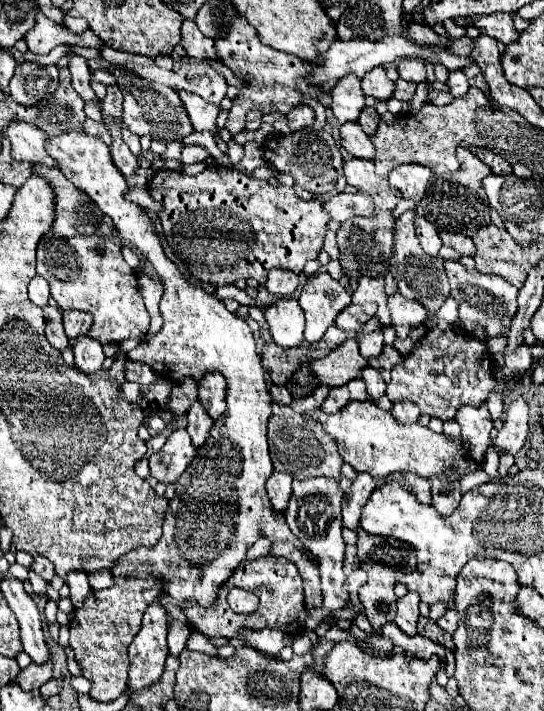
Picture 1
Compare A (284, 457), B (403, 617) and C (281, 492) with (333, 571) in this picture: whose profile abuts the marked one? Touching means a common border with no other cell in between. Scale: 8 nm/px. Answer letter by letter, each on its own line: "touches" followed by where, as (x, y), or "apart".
A: touches (316, 476)
B: apart
C: touches (289, 496)

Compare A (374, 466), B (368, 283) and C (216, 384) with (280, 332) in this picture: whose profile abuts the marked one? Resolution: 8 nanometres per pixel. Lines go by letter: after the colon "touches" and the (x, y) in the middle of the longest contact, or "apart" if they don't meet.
A: apart
B: apart
C: apart

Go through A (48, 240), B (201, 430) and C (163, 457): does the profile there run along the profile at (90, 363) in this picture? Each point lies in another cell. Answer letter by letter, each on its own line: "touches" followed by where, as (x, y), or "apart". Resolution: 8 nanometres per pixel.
A: touches (94, 339)
B: apart
C: apart

